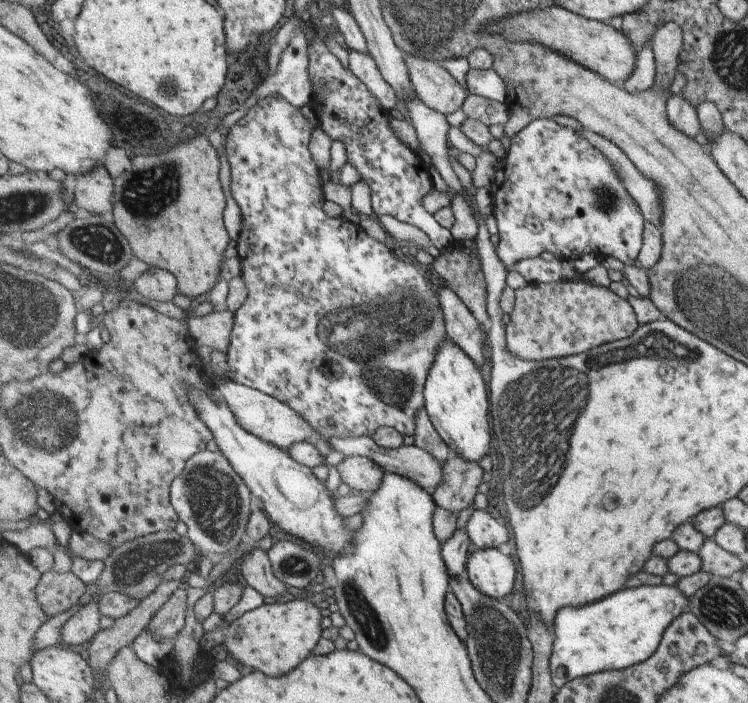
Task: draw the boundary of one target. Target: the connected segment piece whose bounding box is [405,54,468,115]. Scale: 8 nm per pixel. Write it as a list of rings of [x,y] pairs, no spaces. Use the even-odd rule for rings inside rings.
[[[405,54],[405,62],[415,91],[429,108],[445,115],[464,108],[467,90],[440,61]]]

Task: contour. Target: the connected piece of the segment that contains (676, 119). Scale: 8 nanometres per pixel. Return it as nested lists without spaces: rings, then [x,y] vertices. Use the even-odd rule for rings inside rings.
[[[683,94],[671,95],[667,104],[667,116],[669,122],[681,130],[683,134],[687,134],[689,138],[697,136],[701,132],[701,124],[699,124],[699,116],[695,106],[683,96]]]

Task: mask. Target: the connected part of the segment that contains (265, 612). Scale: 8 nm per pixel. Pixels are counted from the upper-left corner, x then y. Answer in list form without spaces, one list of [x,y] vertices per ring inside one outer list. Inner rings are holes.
[[[297,596],[287,602],[273,602],[251,609],[231,623],[225,633],[223,647],[243,667],[265,672],[267,676],[285,676],[305,662],[321,638],[321,609],[309,598]]]

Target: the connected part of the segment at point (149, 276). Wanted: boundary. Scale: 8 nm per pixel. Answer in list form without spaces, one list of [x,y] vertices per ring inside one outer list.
[[[149,268],[134,281],[138,295],[157,302],[173,302],[173,296],[179,295],[179,280],[169,270]]]

